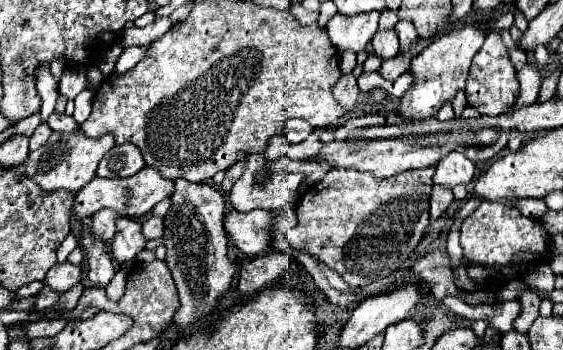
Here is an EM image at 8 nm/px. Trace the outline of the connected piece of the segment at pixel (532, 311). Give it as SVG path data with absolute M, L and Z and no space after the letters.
M521 290L515 300L521 304L521 312L519 312L519 316L513 320L513 330L515 330L515 332L527 332L529 326L533 324L533 320L539 316L541 296L535 294L533 290Z

